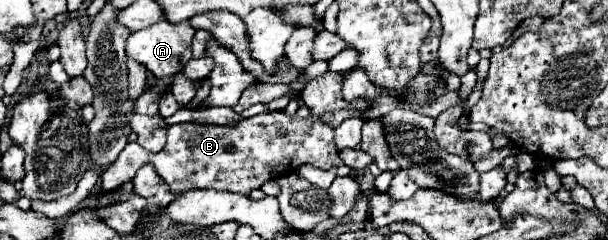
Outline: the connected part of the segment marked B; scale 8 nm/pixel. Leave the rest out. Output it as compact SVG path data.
M266 111L248 119L242 119L240 123L232 127L220 127L220 125L198 125L198 123L176 123L168 127L168 141L162 151L150 153L142 149L138 143L128 143L124 151L118 155L118 159L102 173L100 187L104 191L112 191L120 187L126 181L132 181L136 171L144 165L152 163L154 169L162 175L162 179L170 185L172 193L182 193L188 189L216 189L216 191L232 191L248 195L252 189L260 189L264 181L278 179L286 173L294 173L300 165L310 163L318 169L330 169L336 167L338 175L350 175L350 167L342 165L342 159L338 157L338 149L334 145L334 131L330 125L324 125L316 115L310 115L306 119L302 117L288 117L282 111Z

